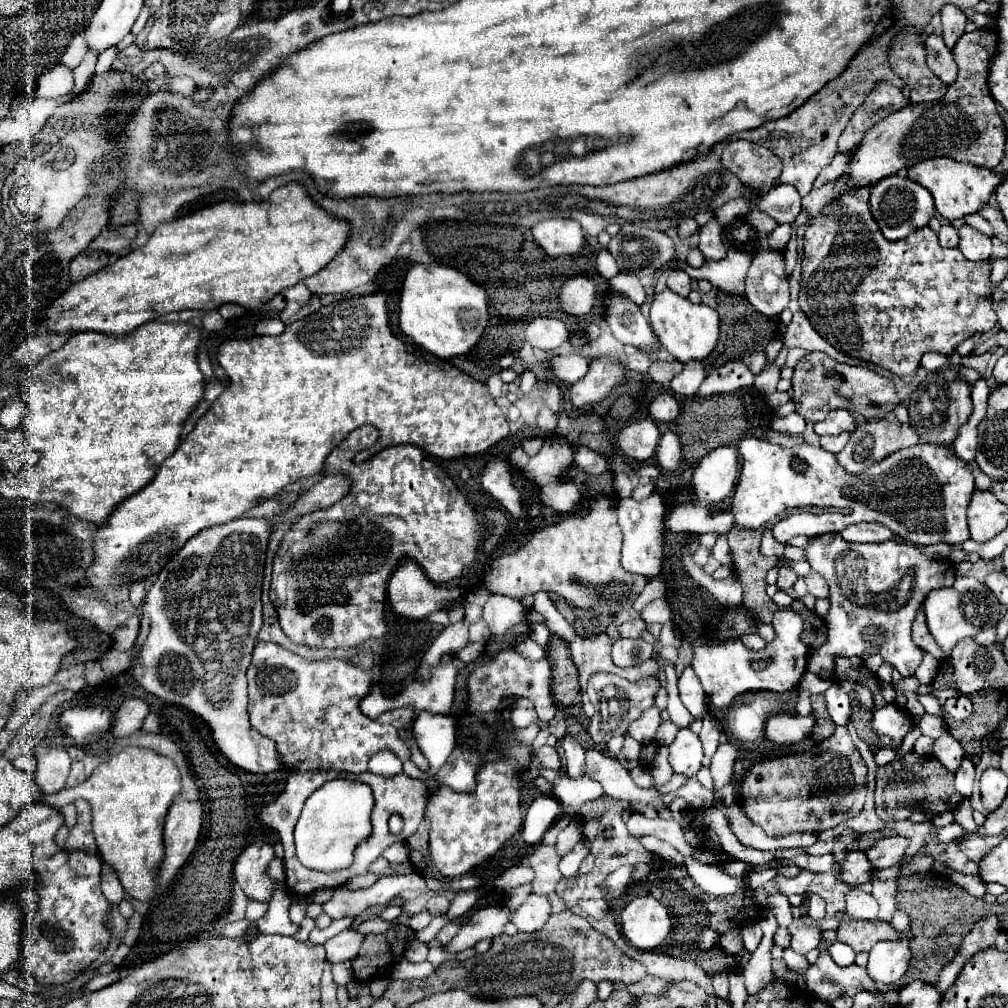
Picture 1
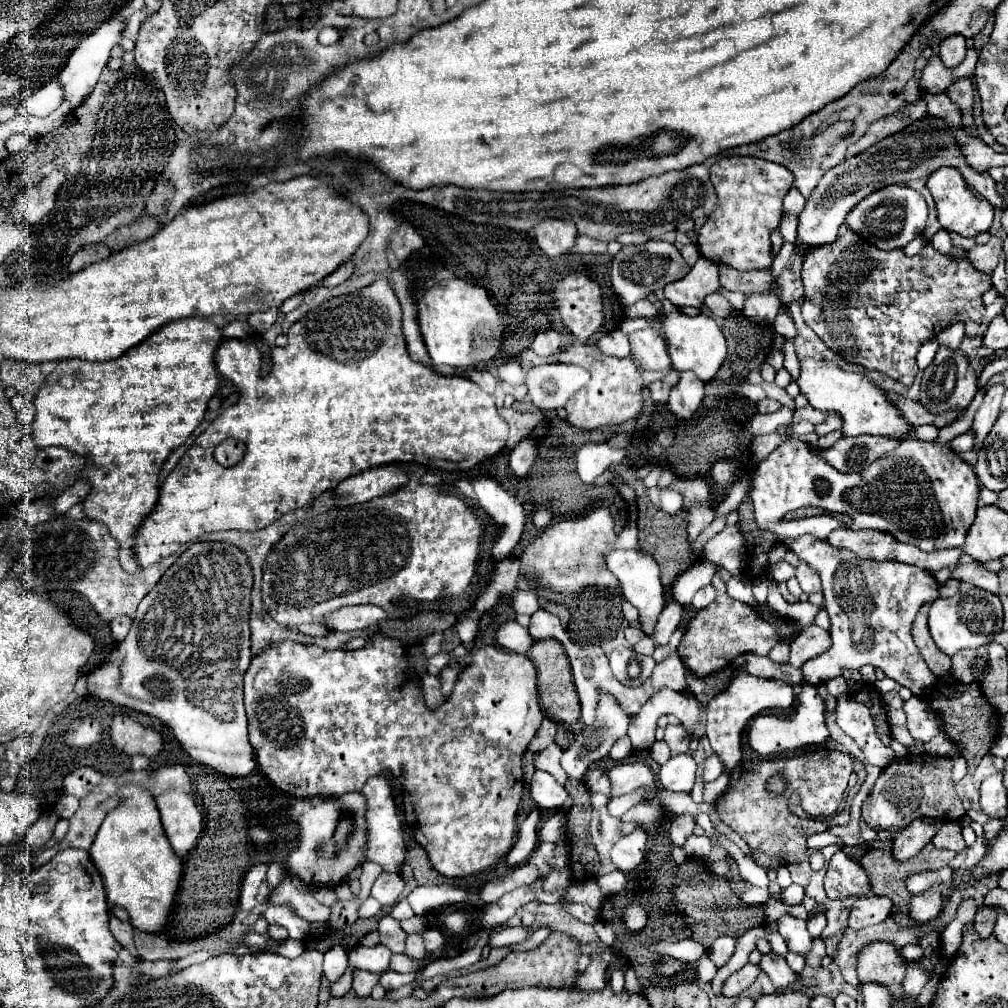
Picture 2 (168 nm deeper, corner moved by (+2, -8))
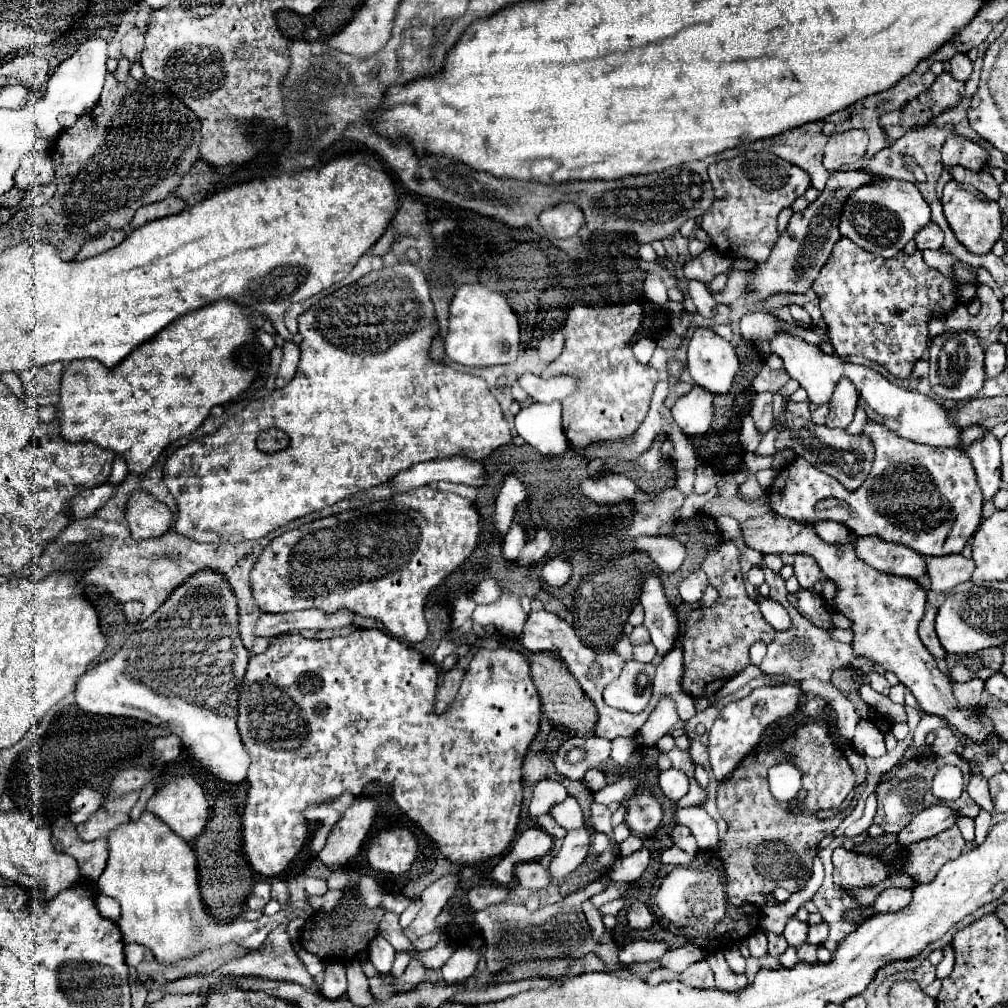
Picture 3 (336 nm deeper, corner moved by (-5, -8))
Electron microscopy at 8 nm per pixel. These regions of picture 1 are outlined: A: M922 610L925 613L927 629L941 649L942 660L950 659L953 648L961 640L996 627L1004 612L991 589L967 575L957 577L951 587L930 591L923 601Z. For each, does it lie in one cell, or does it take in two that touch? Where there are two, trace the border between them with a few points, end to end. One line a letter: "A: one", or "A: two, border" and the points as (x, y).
A: one

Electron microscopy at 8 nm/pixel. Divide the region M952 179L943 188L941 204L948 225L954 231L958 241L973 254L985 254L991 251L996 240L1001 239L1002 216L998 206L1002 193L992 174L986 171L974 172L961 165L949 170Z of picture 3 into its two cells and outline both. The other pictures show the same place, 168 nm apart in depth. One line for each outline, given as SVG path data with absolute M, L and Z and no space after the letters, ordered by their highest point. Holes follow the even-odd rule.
M955 165L949 170L953 180L957 180L964 185L970 186L972 190L984 195L990 201L998 202L1002 193L999 184L996 183L992 174L986 171L974 172L961 165Z
M950 179L944 188L941 197L943 214L946 216L948 225L954 231L958 241L973 254L985 254L991 251L996 240L1001 239L1002 234L1002 216L998 202L990 201L972 190L970 186L964 185L957 180Z

